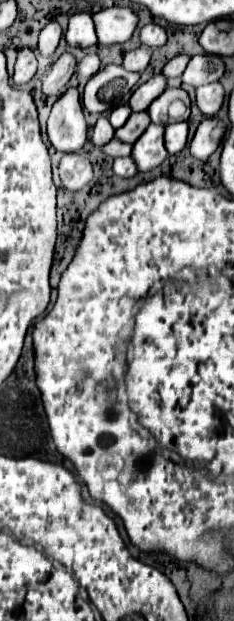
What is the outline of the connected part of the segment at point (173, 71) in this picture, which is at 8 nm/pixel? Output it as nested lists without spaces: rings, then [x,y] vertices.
[[[176,56],[176,58],[172,58],[172,60],[162,68],[162,76],[164,76],[164,78],[178,78],[178,76],[184,72],[188,60],[190,60],[188,56]]]

